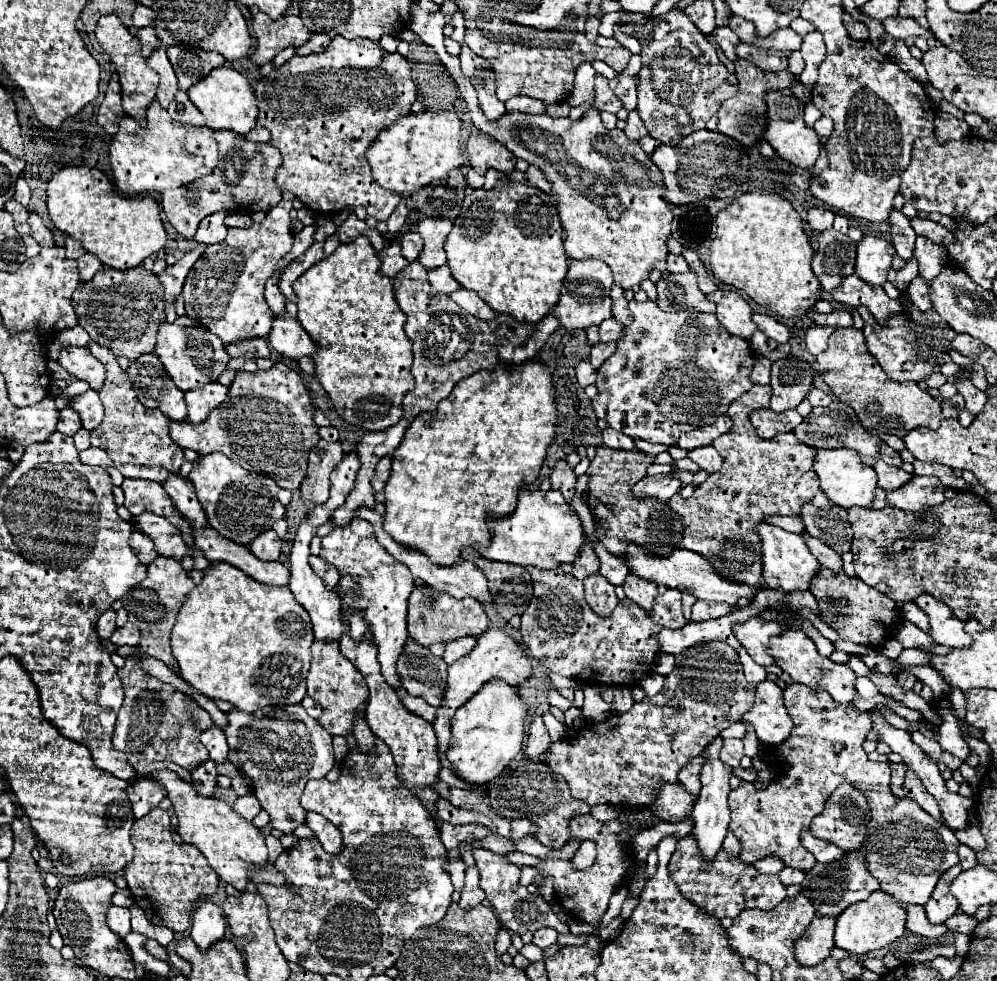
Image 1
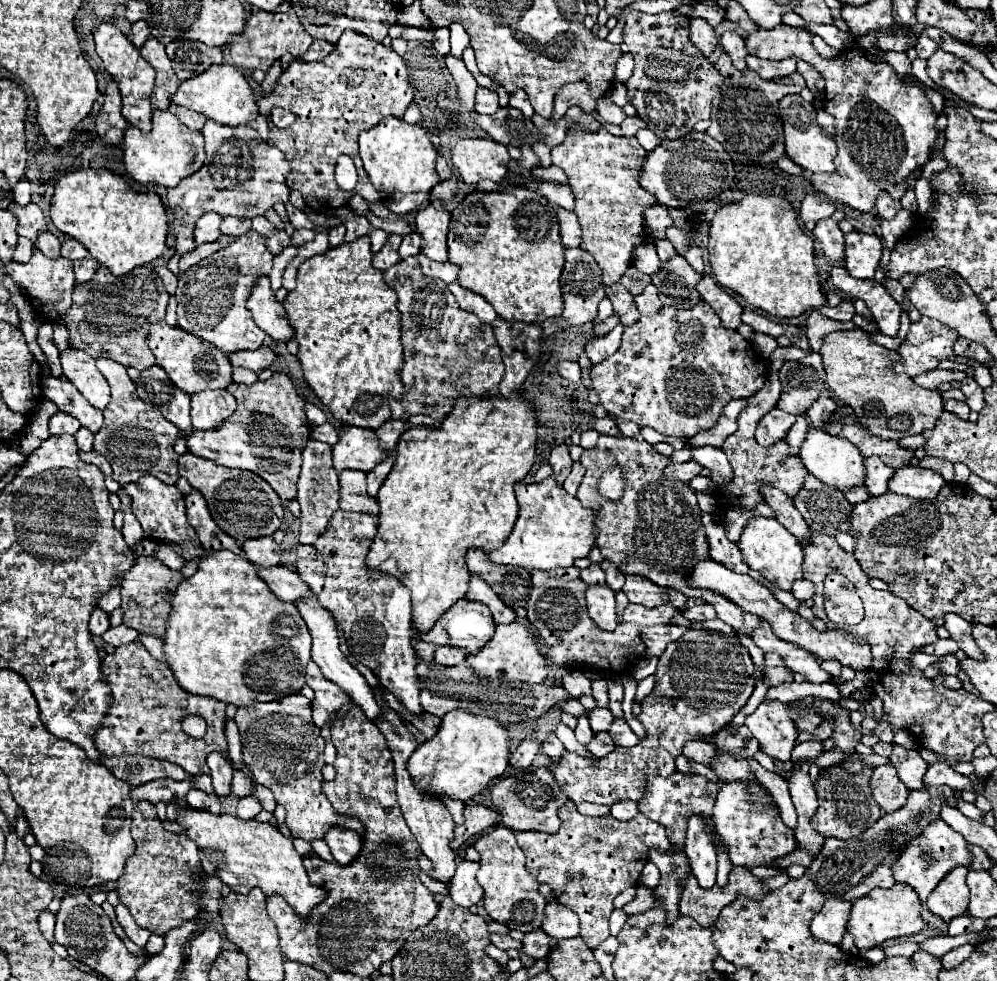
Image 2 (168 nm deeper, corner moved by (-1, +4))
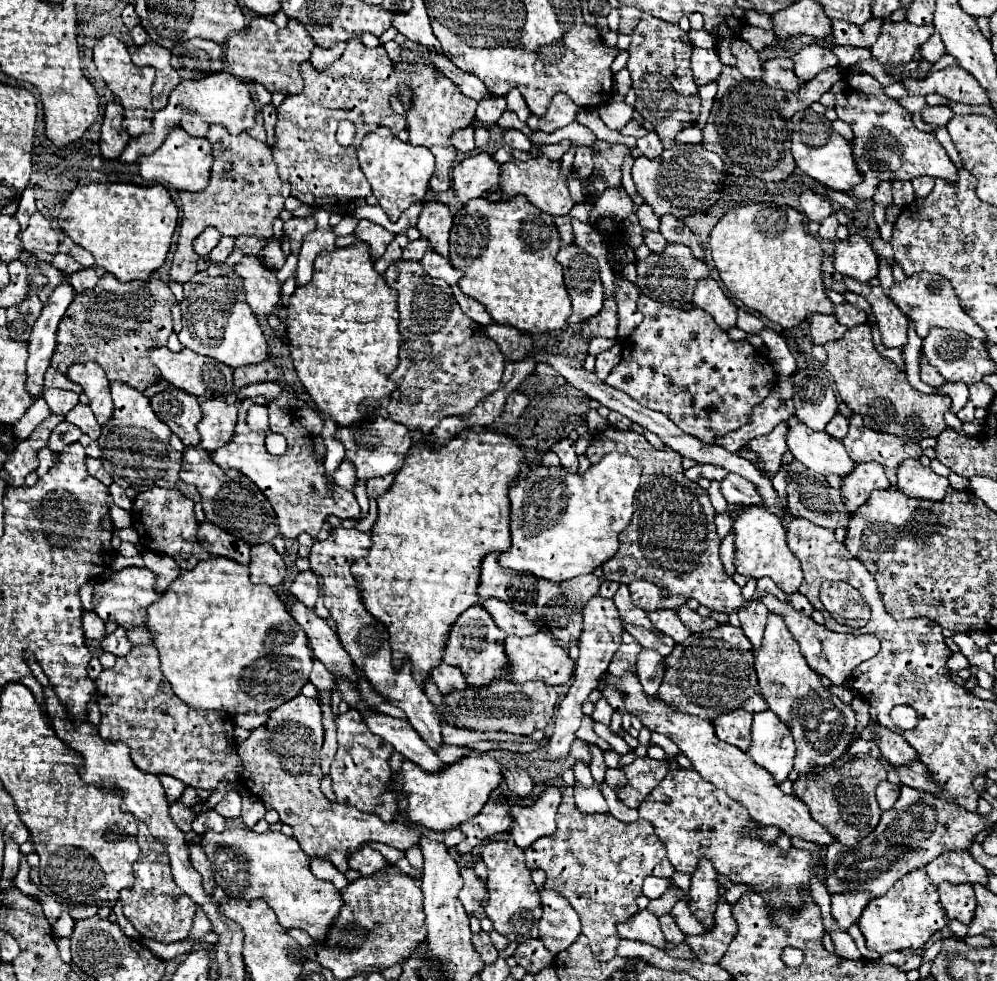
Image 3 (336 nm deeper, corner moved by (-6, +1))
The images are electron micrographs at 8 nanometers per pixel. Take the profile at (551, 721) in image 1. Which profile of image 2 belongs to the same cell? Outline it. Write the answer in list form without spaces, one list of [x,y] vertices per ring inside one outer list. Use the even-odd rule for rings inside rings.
[[[549,734],[547,742],[543,742],[541,750],[543,750],[543,752],[545,752],[553,762],[557,762],[559,758],[563,758],[563,754],[565,754],[565,748],[563,748],[561,740],[559,740],[555,734]]]

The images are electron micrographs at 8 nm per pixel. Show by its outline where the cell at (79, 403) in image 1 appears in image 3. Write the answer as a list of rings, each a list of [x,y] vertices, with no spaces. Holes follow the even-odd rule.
[[[78,403],[74,409],[68,411],[66,419],[68,419],[70,423],[74,423],[76,427],[80,427],[82,433],[90,435],[94,441],[100,437],[100,425],[98,425],[98,421],[96,421],[96,417],[94,417],[90,405]]]

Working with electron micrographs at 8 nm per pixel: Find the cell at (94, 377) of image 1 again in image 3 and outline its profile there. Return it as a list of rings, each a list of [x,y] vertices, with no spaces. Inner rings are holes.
[[[74,363],[68,367],[66,377],[78,383],[90,399],[90,409],[94,411],[100,425],[112,417],[112,397],[106,373],[98,363]]]

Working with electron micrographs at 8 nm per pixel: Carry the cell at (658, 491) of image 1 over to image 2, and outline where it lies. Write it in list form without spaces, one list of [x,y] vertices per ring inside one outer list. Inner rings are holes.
[[[685,462],[685,464],[669,464],[665,468],[665,478],[669,480],[681,480],[681,482],[689,482],[695,476],[699,476],[703,470],[703,466],[699,466],[697,462]]]

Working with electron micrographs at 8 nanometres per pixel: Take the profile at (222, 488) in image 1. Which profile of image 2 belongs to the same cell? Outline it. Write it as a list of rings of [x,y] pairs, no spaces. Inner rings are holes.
[[[191,452],[179,456],[177,460],[179,476],[187,478],[189,484],[199,490],[207,502],[207,508],[217,522],[217,526],[233,536],[237,542],[245,542],[249,538],[261,538],[271,536],[283,520],[283,506],[275,490],[257,474],[247,470],[231,470],[217,466],[211,460],[199,458]]]

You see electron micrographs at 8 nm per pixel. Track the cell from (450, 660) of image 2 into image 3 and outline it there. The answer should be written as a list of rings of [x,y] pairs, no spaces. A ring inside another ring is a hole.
[[[440,663],[438,667],[434,667],[430,677],[438,685],[440,693],[448,693],[452,689],[464,689],[464,685],[466,685],[462,671],[454,665],[448,665],[448,663]]]

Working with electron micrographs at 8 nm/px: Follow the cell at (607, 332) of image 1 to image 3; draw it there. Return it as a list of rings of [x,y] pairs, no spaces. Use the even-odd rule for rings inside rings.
[[[610,297],[604,301],[602,313],[588,319],[586,337],[588,339],[594,339],[594,337],[616,339],[616,335],[618,335],[618,307],[616,307],[616,301]]]

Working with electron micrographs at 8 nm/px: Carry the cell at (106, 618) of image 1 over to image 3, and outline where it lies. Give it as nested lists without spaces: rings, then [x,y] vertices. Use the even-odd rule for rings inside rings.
[[[84,611],[84,633],[88,639],[96,639],[102,641],[106,637],[104,631],[104,621],[94,613],[94,611]]]

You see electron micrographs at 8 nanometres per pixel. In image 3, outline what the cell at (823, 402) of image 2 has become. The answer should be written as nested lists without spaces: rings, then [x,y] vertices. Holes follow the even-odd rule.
[[[836,413],[832,421],[826,425],[826,433],[836,439],[844,439],[844,435],[848,433],[848,419],[842,413]]]

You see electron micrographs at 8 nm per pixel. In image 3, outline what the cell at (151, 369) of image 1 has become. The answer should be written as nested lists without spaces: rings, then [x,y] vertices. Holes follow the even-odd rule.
[[[168,387],[156,393],[152,399],[152,409],[160,421],[164,421],[172,433],[176,433],[186,447],[196,447],[200,443],[196,423],[202,417],[198,399],[182,389]]]

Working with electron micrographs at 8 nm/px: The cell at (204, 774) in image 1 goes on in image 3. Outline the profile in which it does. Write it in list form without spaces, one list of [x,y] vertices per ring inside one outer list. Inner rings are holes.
[[[200,811],[192,823],[192,829],[202,835],[206,833],[206,829],[214,829],[214,831],[222,831],[226,829],[226,819],[222,815],[218,815],[216,811]]]

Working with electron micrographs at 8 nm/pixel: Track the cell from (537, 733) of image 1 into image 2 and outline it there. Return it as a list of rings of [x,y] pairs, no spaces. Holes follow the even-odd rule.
[[[523,740],[515,750],[515,754],[509,756],[509,764],[517,770],[525,770],[531,766],[537,752],[539,752],[539,744],[535,740]]]

